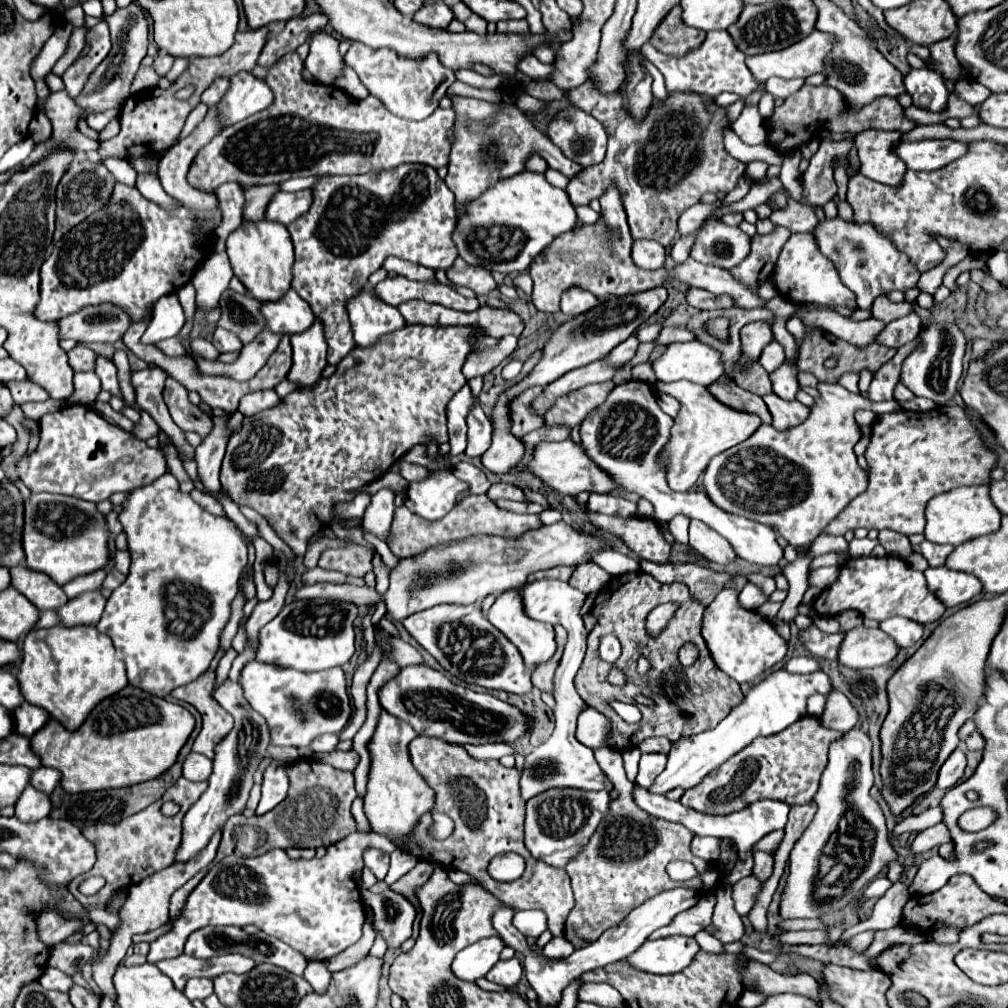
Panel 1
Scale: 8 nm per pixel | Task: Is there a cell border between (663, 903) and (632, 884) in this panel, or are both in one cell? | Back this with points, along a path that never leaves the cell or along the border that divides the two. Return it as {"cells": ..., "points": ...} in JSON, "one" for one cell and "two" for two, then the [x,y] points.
{"cells":"two","points":[[635,909],[636,906],[641,905],[647,899],[651,899],[651,897],[655,897],[655,895],[663,891],[676,888]]}

